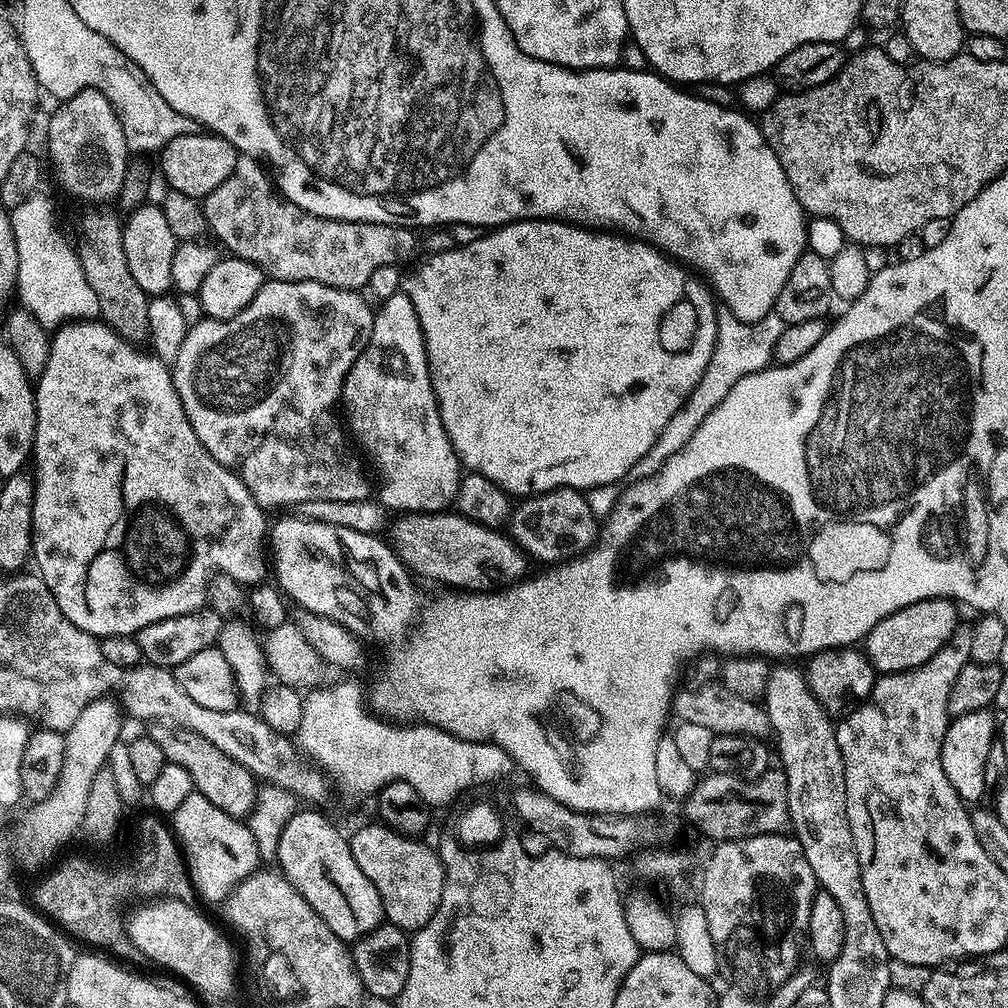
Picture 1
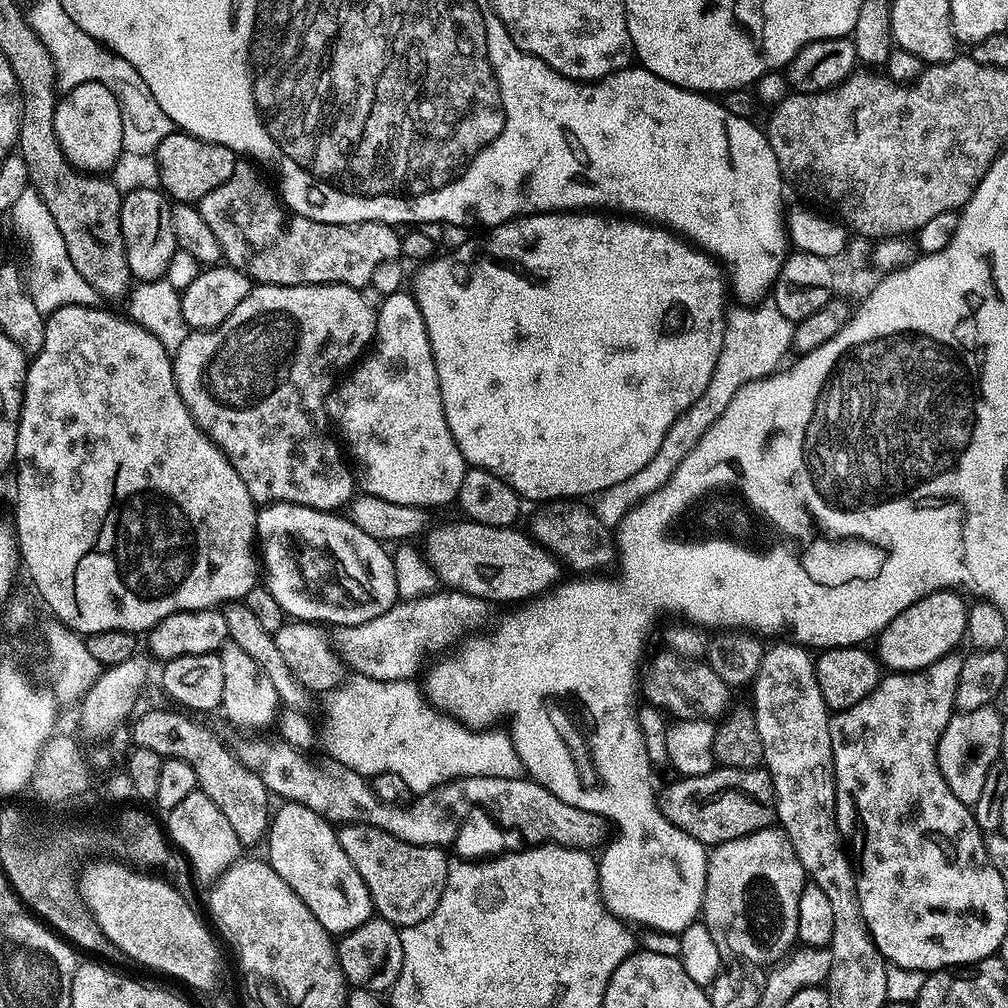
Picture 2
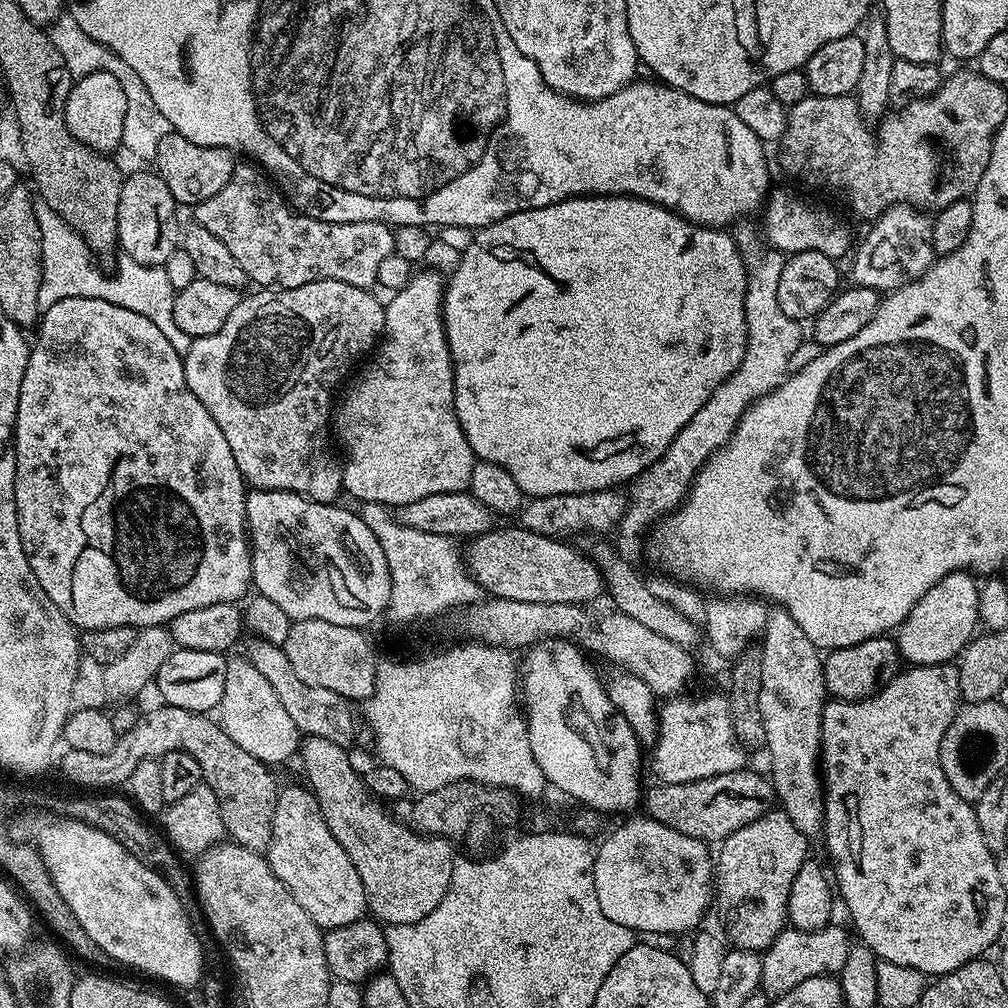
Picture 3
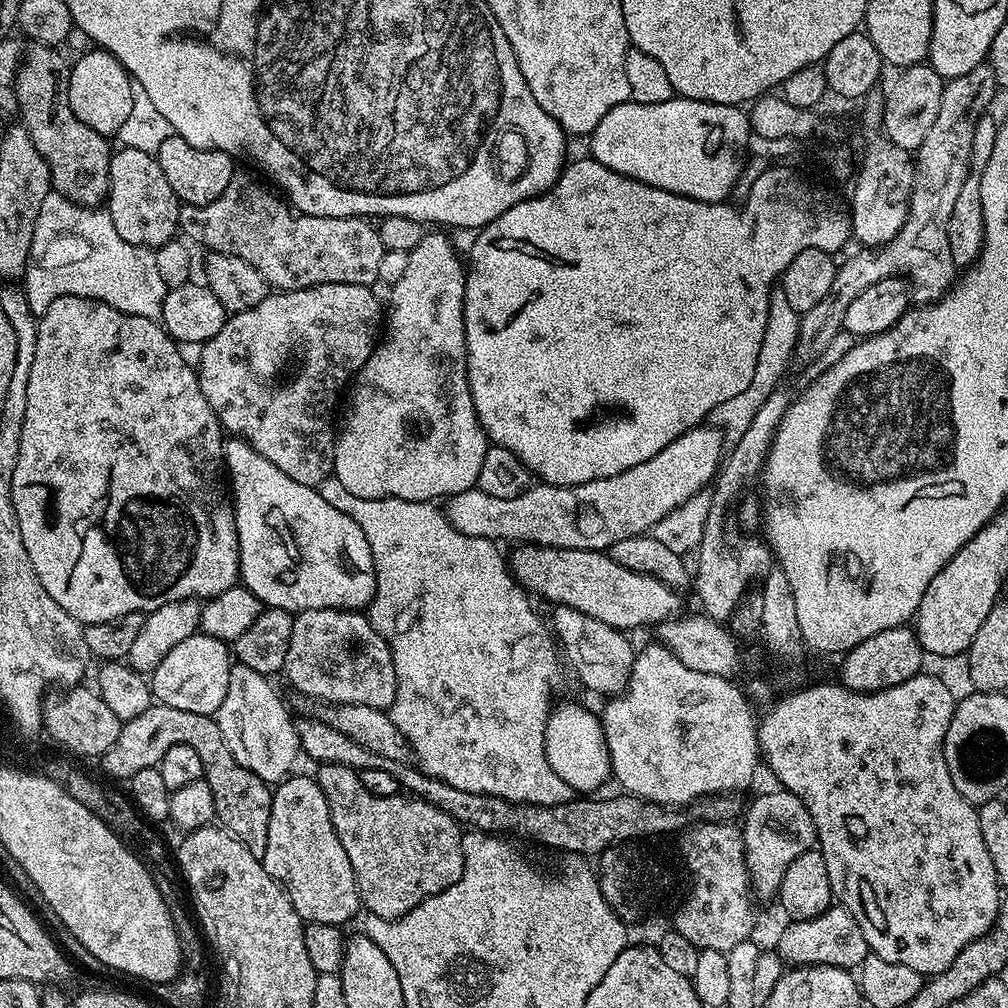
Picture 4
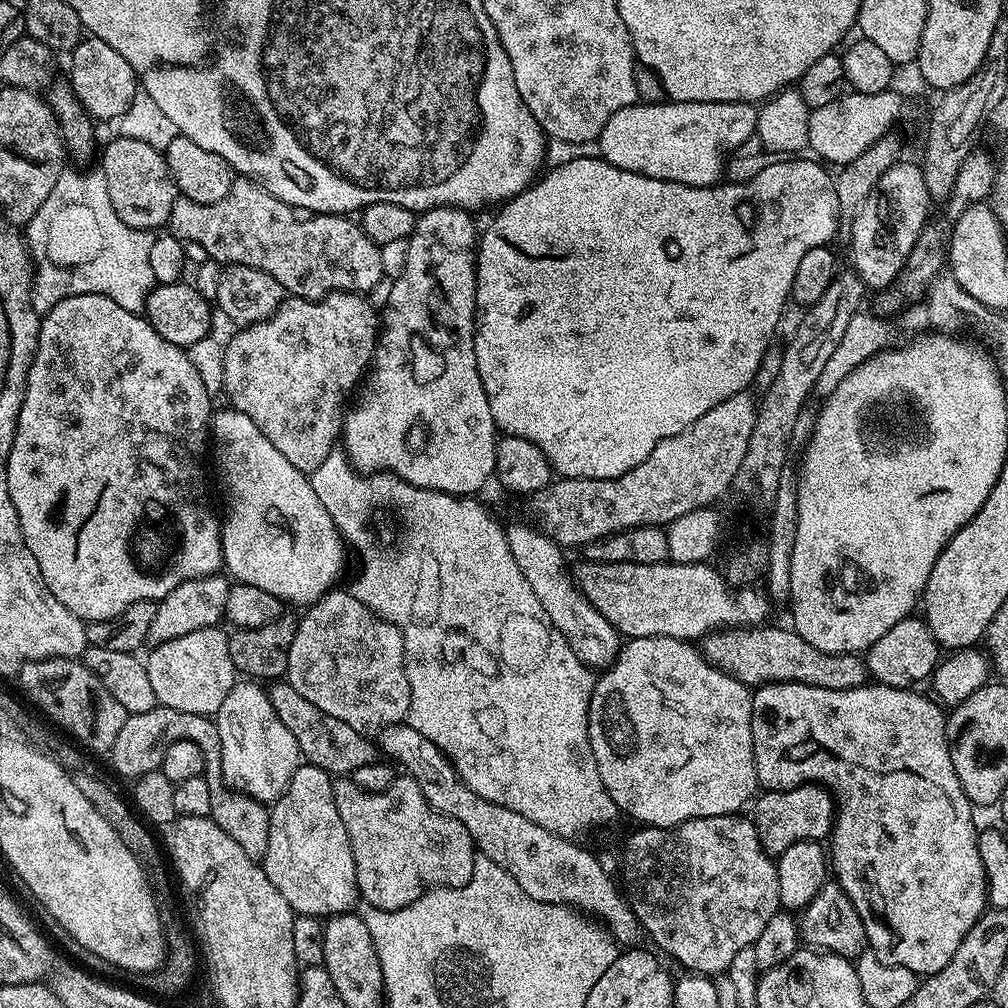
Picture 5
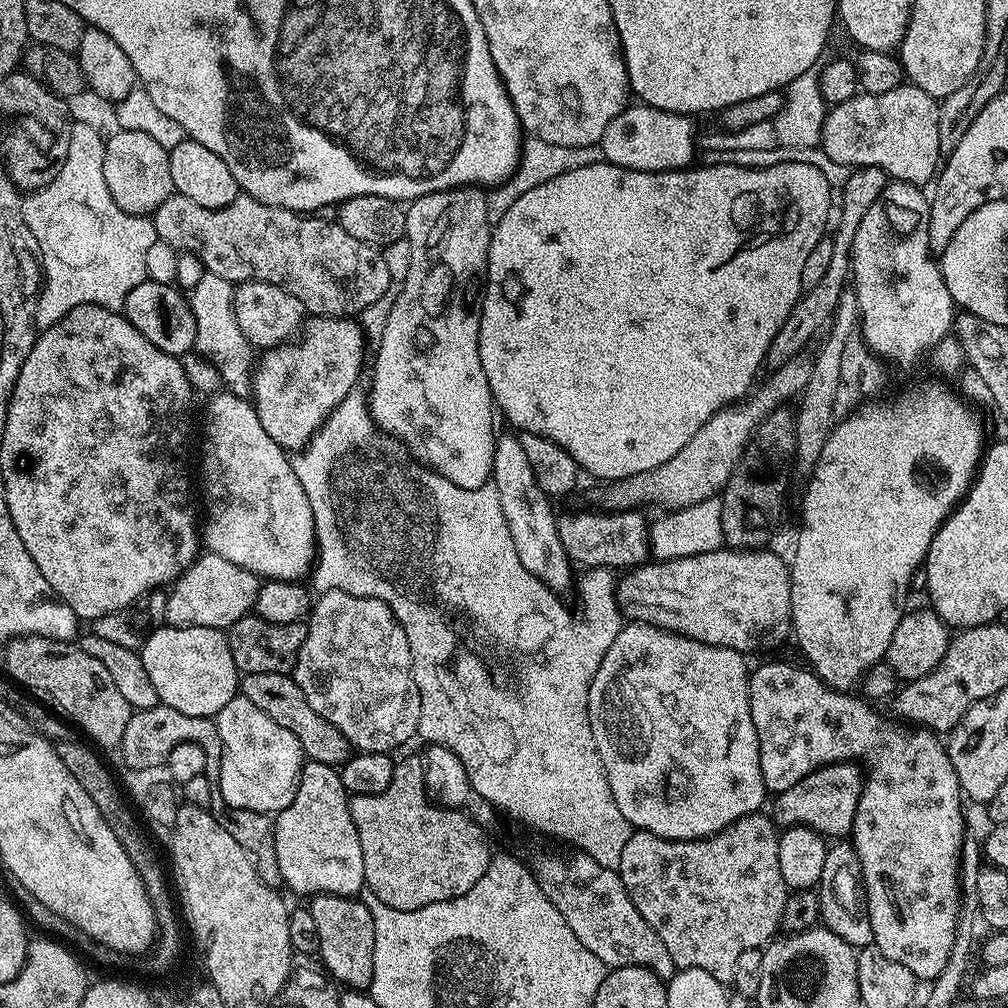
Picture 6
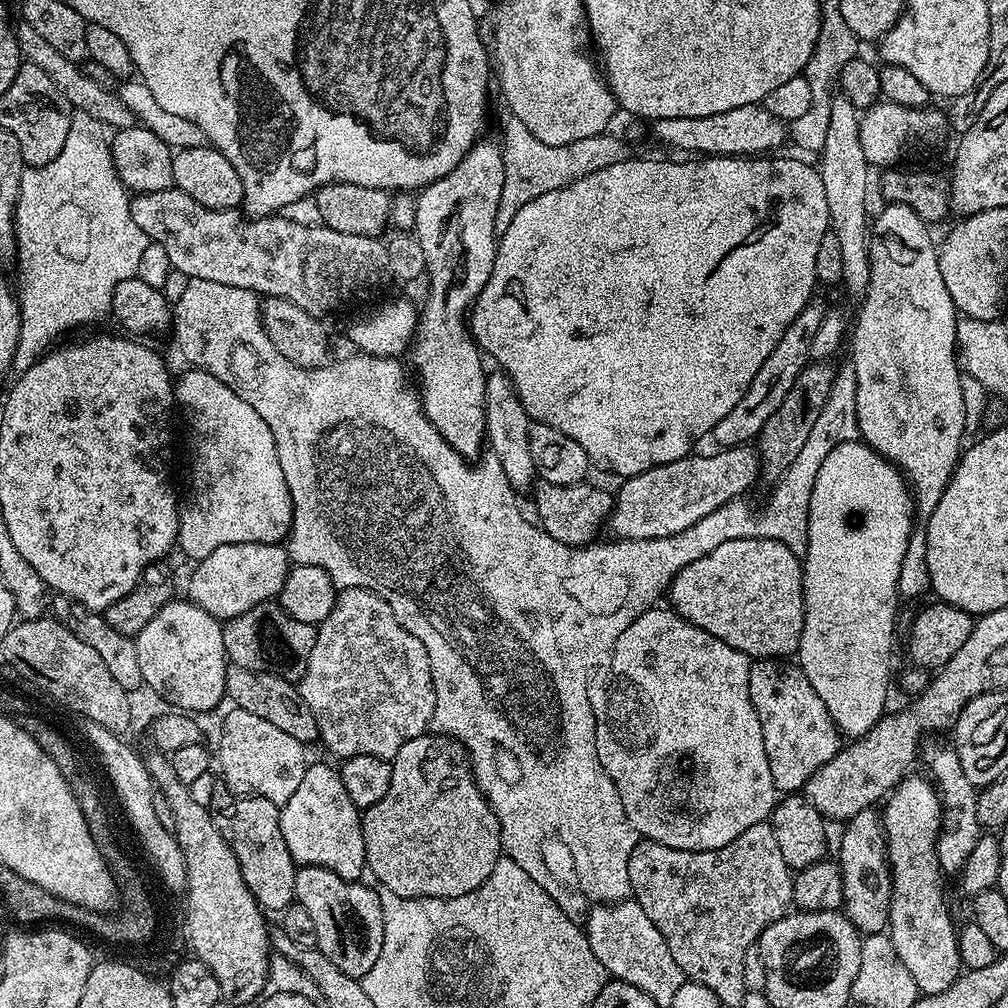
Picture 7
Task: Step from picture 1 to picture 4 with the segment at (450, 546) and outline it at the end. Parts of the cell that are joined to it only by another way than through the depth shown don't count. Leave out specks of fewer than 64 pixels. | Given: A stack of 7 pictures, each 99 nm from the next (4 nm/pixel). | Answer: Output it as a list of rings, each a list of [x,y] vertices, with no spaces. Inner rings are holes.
[[[521,544],[513,549],[512,560],[510,556],[512,577],[533,597],[549,600],[549,605],[570,606],[590,618],[598,618],[598,622],[606,622],[606,626],[621,630],[640,628],[643,624],[657,626],[681,615],[679,591],[656,577],[618,566],[607,551],[543,548],[537,544]]]

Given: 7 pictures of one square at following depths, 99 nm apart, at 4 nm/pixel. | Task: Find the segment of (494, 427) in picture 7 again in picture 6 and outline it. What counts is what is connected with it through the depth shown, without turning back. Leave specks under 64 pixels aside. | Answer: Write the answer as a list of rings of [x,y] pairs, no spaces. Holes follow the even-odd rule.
[[[500,434],[496,437],[490,482],[498,490],[498,498],[502,501],[502,512],[506,514],[510,536],[514,538],[514,550],[518,550],[518,558],[522,558],[522,566],[553,592],[560,594],[563,593],[563,588],[568,588],[571,584],[573,587],[574,565],[569,560],[566,550],[562,550],[562,538],[558,538],[556,529],[558,516],[557,513],[552,513],[553,501],[542,490],[542,486],[538,486],[538,480],[530,470],[530,462],[522,451],[519,435],[512,435]]]

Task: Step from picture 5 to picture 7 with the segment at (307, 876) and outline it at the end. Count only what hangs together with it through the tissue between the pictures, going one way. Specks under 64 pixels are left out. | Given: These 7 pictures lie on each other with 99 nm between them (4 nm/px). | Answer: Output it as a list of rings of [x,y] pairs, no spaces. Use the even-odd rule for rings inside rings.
[[[316,762],[309,763],[298,790],[294,790],[290,802],[280,808],[282,838],[286,838],[286,850],[290,850],[297,865],[325,868],[347,880],[359,881],[363,877],[360,875],[366,872],[361,819],[361,809],[350,802],[350,794],[346,794],[346,786],[342,786],[339,771]]]

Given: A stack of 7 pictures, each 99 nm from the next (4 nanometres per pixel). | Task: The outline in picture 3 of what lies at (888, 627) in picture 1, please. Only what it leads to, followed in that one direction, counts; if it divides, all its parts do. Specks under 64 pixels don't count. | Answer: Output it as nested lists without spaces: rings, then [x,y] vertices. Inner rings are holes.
[[[969,571],[951,572],[946,574],[946,578],[942,578],[942,582],[934,582],[934,586],[930,586],[930,590],[926,590],[926,594],[922,594],[922,598],[918,598],[914,610],[910,610],[908,617],[900,623],[899,628],[895,629],[896,649],[900,652],[901,657],[912,666],[946,664],[955,661],[963,652],[964,647],[977,635],[979,589],[980,584],[977,577]]]

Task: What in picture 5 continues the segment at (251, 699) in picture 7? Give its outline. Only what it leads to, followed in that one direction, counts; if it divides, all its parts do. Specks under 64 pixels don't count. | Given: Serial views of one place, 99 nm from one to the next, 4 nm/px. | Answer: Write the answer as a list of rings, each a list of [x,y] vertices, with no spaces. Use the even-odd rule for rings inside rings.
[[[272,682],[267,685],[266,691],[270,706],[274,706],[286,730],[294,734],[301,757],[307,763],[326,770],[333,777],[344,778],[358,770],[358,766],[370,766],[381,759],[379,747],[373,741],[371,744],[368,741],[371,739],[365,733],[346,726],[346,722],[340,721],[339,718],[330,718],[330,714],[322,714],[322,710],[318,710],[314,702],[306,702],[306,698],[302,698],[302,694],[294,690],[294,686],[286,682]]]

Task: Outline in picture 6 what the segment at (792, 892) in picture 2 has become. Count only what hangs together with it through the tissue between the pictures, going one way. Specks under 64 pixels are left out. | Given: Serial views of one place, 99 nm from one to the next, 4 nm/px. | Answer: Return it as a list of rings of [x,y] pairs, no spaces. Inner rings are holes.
[[[859,763],[825,764],[824,767],[806,774],[806,778],[794,782],[790,790],[775,797],[775,823],[780,826],[813,828],[825,838],[847,837],[852,831],[854,814],[858,810],[865,779],[865,773]]]

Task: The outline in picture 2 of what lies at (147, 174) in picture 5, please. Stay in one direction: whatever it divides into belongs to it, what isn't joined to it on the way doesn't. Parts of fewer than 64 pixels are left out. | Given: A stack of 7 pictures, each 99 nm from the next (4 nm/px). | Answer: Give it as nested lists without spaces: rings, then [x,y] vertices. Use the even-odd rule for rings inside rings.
[[[160,188],[140,189],[127,193],[120,201],[120,225],[126,250],[126,262],[130,262],[133,277],[140,282],[165,279],[170,266],[170,258],[174,258],[174,254],[178,250],[172,221],[172,204],[169,197]]]

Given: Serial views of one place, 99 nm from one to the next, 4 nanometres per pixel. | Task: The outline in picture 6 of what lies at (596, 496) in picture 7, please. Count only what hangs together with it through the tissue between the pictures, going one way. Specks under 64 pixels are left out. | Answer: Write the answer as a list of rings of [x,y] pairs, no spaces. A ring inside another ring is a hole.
[[[599,510],[600,512],[568,512],[561,515],[556,521],[558,538],[562,538],[562,550],[566,550],[569,560],[573,565],[581,569],[591,570],[593,568],[611,568],[613,570],[631,570],[643,565],[651,555],[651,544],[649,542],[649,521],[645,520],[644,512],[640,510],[629,510],[618,512],[615,510]]]

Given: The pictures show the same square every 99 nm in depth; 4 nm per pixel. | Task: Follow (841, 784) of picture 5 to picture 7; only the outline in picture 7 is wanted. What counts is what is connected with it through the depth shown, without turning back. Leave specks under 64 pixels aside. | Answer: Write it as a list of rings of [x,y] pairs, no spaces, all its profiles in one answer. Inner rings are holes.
[[[760,658],[752,664],[750,670],[750,702],[754,702],[754,710],[758,714],[758,722],[762,722],[762,738],[766,742],[766,758],[770,762],[770,778],[774,778],[777,793],[796,794],[804,784],[830,758],[834,758],[842,747],[842,733],[830,718],[822,698],[814,694],[814,686],[806,678],[806,674],[795,663],[781,662],[776,658]],[[908,774],[888,793],[883,801],[882,827],[888,857],[888,870],[892,874],[892,897],[888,902],[888,922],[886,935],[894,942],[902,966],[910,970],[918,990],[925,996],[942,994],[946,986],[956,981],[962,971],[957,940],[957,925],[952,925],[952,916],[948,913],[948,904],[944,901],[944,884],[940,871],[940,862],[936,853],[936,843],[940,837],[940,793],[927,775]]]

